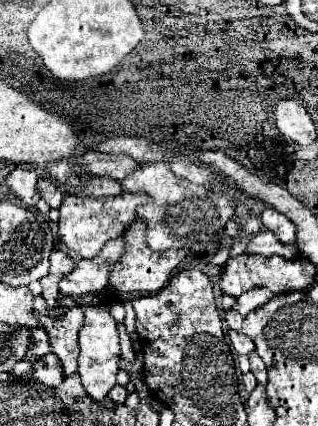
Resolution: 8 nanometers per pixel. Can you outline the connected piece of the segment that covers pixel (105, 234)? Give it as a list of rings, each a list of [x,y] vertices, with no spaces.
[[[120,193],[116,197],[78,197],[78,195],[66,195],[64,203],[60,205],[60,237],[62,241],[76,251],[80,257],[90,259],[96,257],[102,249],[102,245],[110,239],[122,237],[126,233],[128,225],[134,223],[138,199],[132,193]]]

